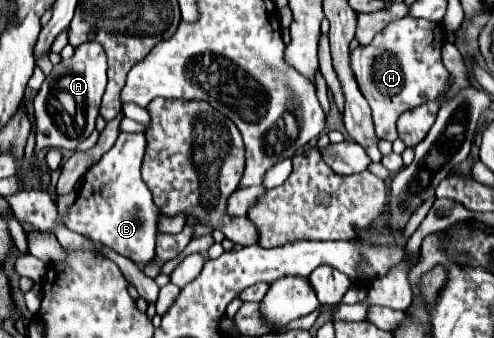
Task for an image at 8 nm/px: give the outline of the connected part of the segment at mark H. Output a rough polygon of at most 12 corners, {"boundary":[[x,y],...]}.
{"boundary":[[402,17],[350,67],[380,139],[446,93],[444,33]]}

